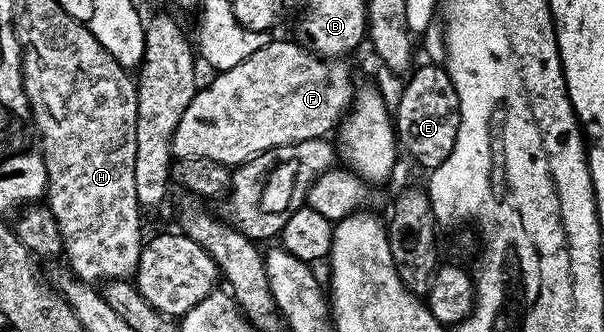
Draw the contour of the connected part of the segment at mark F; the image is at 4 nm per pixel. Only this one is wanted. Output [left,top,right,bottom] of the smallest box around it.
[172,39,356,166]

